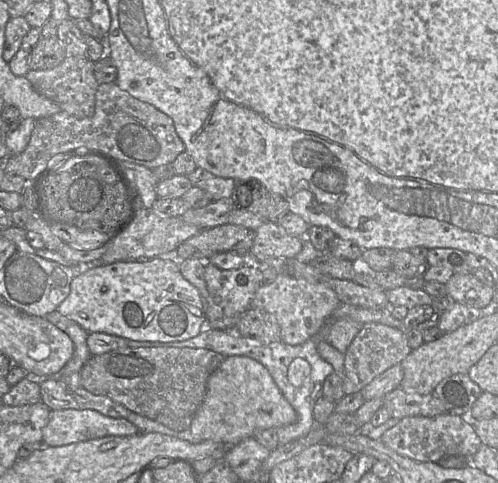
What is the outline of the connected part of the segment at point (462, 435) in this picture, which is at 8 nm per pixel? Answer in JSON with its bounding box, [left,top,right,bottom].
[379,413,482,462]

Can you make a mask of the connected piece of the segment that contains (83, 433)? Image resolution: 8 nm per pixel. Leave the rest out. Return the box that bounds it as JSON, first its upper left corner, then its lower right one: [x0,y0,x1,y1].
[42,410,138,447]

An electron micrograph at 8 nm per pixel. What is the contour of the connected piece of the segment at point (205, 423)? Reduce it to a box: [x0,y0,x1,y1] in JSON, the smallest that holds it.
[189,356,297,445]

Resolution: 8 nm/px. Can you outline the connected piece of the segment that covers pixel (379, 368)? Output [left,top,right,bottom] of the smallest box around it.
[342,322,410,395]

